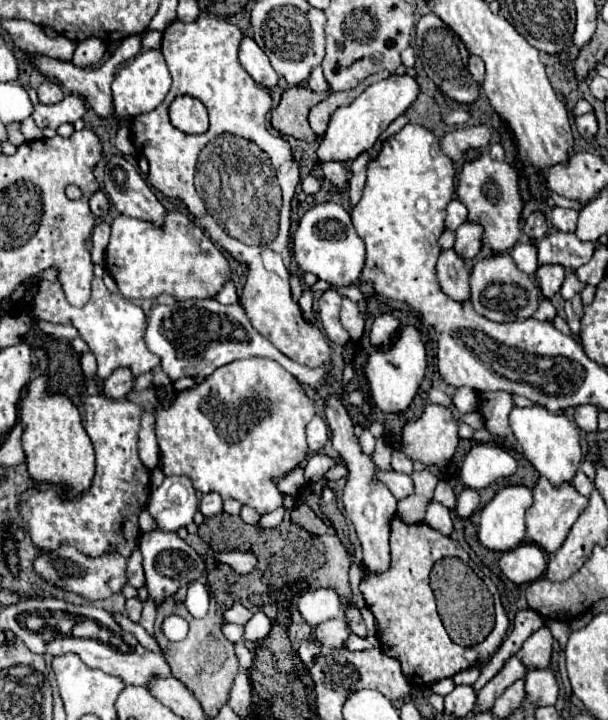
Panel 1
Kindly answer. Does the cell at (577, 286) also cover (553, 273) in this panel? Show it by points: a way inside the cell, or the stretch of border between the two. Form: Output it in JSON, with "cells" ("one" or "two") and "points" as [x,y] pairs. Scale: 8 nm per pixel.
{"cells":"two","points":[[559,293],[559,290],[561,289],[563,282],[565,281],[567,270]]}

